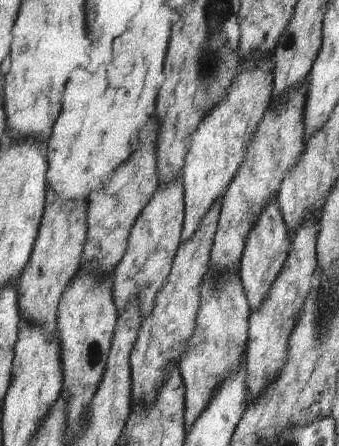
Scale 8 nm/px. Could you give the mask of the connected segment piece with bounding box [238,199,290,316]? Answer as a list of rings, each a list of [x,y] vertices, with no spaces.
[[[275,199],[271,200],[263,212],[259,214],[257,222],[253,224],[252,231],[248,234],[248,239],[245,240],[244,252],[241,255],[239,269],[239,282],[241,282],[241,288],[244,289],[245,300],[248,303],[249,316],[259,308],[259,304],[263,302],[267,290],[271,288],[273,280],[285,258],[287,258],[287,252],[289,252],[290,238],[287,238],[287,228],[281,220],[281,214],[277,208]]]

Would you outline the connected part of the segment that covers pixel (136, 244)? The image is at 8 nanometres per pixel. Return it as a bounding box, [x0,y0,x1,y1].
[113,178,185,318]

